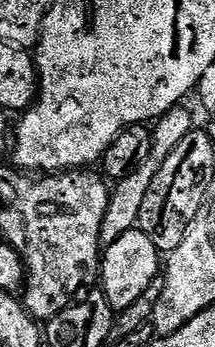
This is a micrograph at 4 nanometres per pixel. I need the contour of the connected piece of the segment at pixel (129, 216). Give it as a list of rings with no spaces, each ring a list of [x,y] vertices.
[[[185,107],[172,109],[164,113],[162,117],[157,118],[152,126],[153,146],[151,147],[151,155],[147,155],[147,163],[143,163],[143,167],[139,167],[139,171],[135,171],[135,175],[127,175],[127,179],[118,181],[112,186],[109,207],[101,232],[102,246],[111,246],[123,234],[130,233],[131,230],[138,228],[143,211],[143,199],[147,199],[147,191],[151,191],[151,183],[155,179],[155,175],[159,175],[167,155],[171,155],[171,151],[175,151],[175,147],[179,147],[179,143],[183,143],[183,139],[188,133],[193,132],[194,128],[193,117],[185,110]]]

